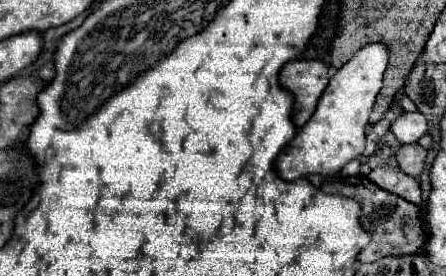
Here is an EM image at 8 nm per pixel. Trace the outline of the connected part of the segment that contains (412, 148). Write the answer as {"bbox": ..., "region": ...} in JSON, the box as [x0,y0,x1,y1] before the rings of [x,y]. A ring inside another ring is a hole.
{"bbox":[396,143,426,177],"region":[[[410,143],[410,145],[402,145],[398,151],[396,151],[396,161],[398,161],[398,167],[410,175],[410,177],[418,177],[424,169],[424,159],[426,159],[426,149],[416,145],[416,143]]]}

